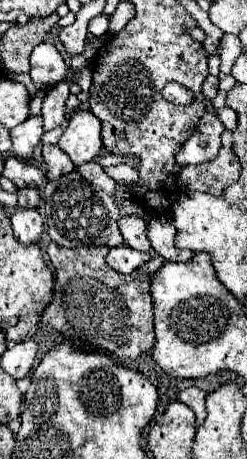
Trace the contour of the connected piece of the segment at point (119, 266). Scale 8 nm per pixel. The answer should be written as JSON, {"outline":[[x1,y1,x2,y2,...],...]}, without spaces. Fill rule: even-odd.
{"outline":[[119,246,119,248,111,248,107,252,107,266,117,270,119,274,131,274,135,272,141,264,145,264,147,260,151,258,151,254,145,254,145,252,135,252,133,248,127,248,127,246]]}

